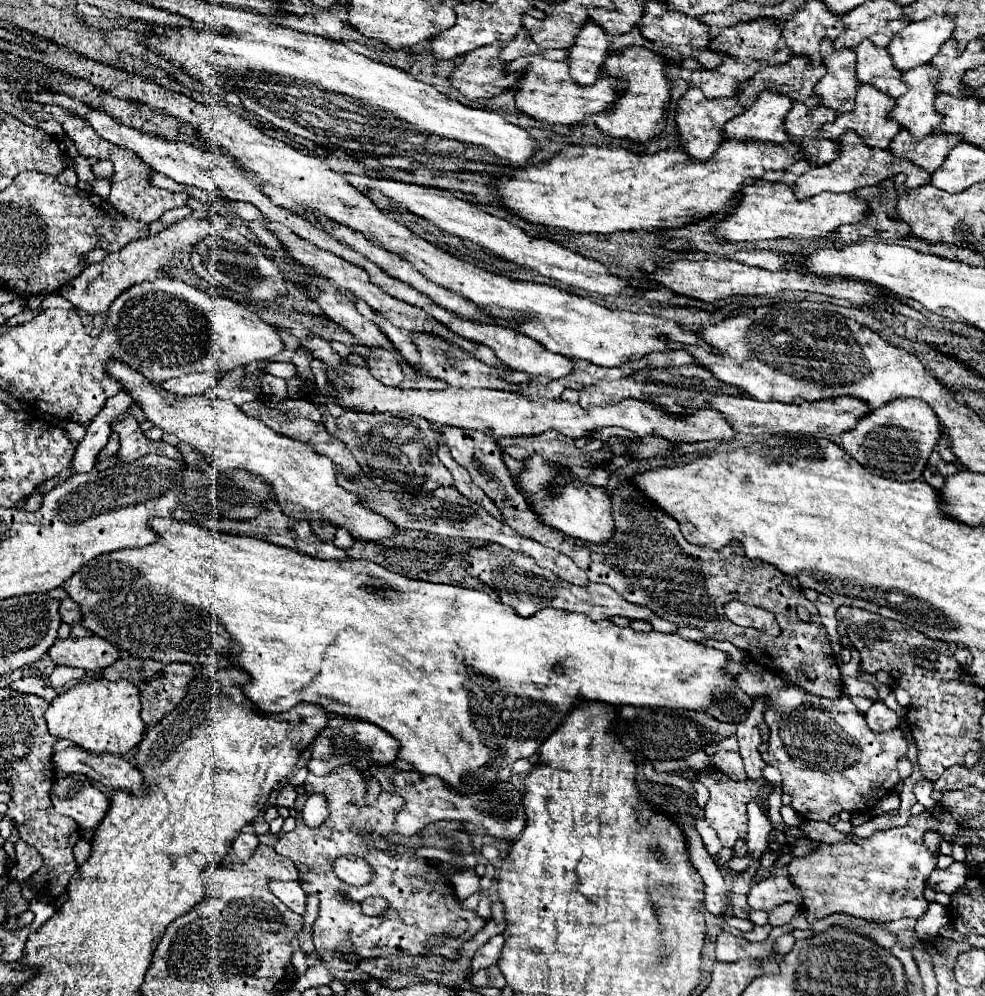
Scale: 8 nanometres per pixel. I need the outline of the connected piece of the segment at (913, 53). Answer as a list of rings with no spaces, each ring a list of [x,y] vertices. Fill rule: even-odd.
[[[945,15],[909,23],[887,47],[893,67],[897,71],[911,71],[929,63],[941,51],[941,45],[951,37],[951,31],[953,21],[945,19]]]

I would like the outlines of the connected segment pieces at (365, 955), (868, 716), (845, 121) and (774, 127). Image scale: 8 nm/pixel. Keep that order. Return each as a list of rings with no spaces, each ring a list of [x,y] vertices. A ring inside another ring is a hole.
[[[339,767],[335,771],[331,771],[325,777],[317,777],[313,773],[307,775],[305,785],[303,785],[305,795],[311,793],[325,793],[327,801],[329,801],[329,819],[317,827],[311,829],[301,821],[301,815],[297,815],[297,827],[293,833],[287,833],[279,839],[279,843],[275,845],[275,851],[283,857],[289,857],[293,861],[293,865],[299,871],[299,883],[303,887],[303,891],[307,895],[315,895],[319,899],[319,919],[313,925],[313,941],[315,941],[315,951],[319,953],[319,957],[331,967],[331,969],[343,969],[345,961],[341,963],[335,955],[333,955],[333,947],[341,941],[351,941],[355,945],[355,953],[359,959],[371,959],[371,957],[385,957],[385,955],[405,955],[405,957],[413,957],[413,955],[425,955],[425,957],[443,957],[443,959],[457,959],[459,951],[463,949],[463,943],[473,939],[477,931],[483,929],[485,921],[475,913],[475,911],[467,911],[461,907],[461,899],[457,897],[453,885],[449,883],[449,879],[445,875],[441,875],[437,871],[435,865],[431,865],[431,861],[423,859],[423,857],[415,857],[415,847],[401,843],[401,845],[389,845],[387,841],[391,841],[391,835],[395,833],[393,829],[393,819],[395,815],[401,811],[401,797],[399,795],[391,795],[381,791],[379,797],[375,801],[367,799],[367,785],[363,779],[363,773],[357,771],[355,767]],[[387,849],[395,849],[397,857],[389,857]],[[341,855],[359,855],[363,859],[367,859],[375,871],[373,881],[367,887],[349,887],[343,881],[339,881],[333,873],[331,861],[333,857],[341,857]],[[367,895],[381,895],[385,899],[391,899],[393,911],[383,917],[379,921],[379,917],[367,917],[361,911],[361,899],[365,899]],[[457,919],[465,919],[469,923],[469,929],[459,938],[445,938],[447,927],[457,921]],[[444,938],[444,943],[439,946],[432,946],[431,949],[425,947],[427,939]]]
[[[875,701],[871,705],[871,709],[865,713],[865,721],[877,733],[891,731],[891,729],[897,729],[903,725],[903,719],[893,709],[889,709],[883,701]]]
[[[859,87],[857,99],[855,99],[855,111],[847,113],[847,115],[839,115],[833,123],[827,123],[825,127],[821,127],[821,137],[837,141],[845,131],[855,131],[867,147],[887,149],[889,143],[893,141],[893,135],[897,135],[901,129],[899,123],[889,119],[889,111],[893,109],[893,105],[895,105],[895,99],[881,95],[881,91],[873,91],[873,87]]]
[[[763,91],[751,109],[725,123],[723,139],[787,145],[789,137],[785,135],[783,119],[789,113],[791,105],[793,103],[789,97]]]

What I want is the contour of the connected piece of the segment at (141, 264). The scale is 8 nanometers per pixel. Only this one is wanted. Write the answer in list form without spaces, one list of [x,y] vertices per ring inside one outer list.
[[[183,219],[181,223],[175,223],[169,229],[159,231],[157,235],[151,235],[149,239],[137,239],[127,243],[121,251],[107,255],[101,263],[93,263],[89,265],[81,275],[77,275],[73,281],[69,281],[65,287],[61,287],[61,295],[73,303],[75,309],[81,309],[83,313],[95,317],[95,315],[103,315],[109,305],[113,303],[115,297],[119,297],[125,289],[129,289],[131,285],[137,285],[141,281],[149,281],[159,277],[159,273],[173,261],[175,253],[191,247],[193,243],[197,243],[197,239],[207,237],[211,231],[209,221],[195,221],[195,219]]]

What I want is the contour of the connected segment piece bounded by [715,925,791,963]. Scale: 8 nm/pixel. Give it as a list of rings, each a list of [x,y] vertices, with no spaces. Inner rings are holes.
[[[789,925],[779,927],[779,929],[775,927],[771,931],[771,935],[767,937],[767,941],[763,941],[763,943],[749,943],[743,937],[733,937],[731,933],[723,933],[721,931],[717,935],[717,939],[715,939],[717,959],[725,961],[725,963],[733,963],[733,961],[739,961],[739,959],[767,959],[773,941],[777,937],[781,937],[783,933],[791,933],[791,927]]]

